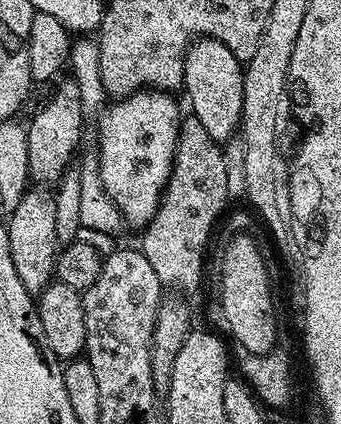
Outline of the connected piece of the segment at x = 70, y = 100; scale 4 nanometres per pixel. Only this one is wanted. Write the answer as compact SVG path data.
M73 78L57 81L58 89L46 100L46 105L31 118L26 128L28 142L28 170L30 179L38 186L54 186L71 167L70 155L82 140L82 116L84 106L80 102L80 90Z

